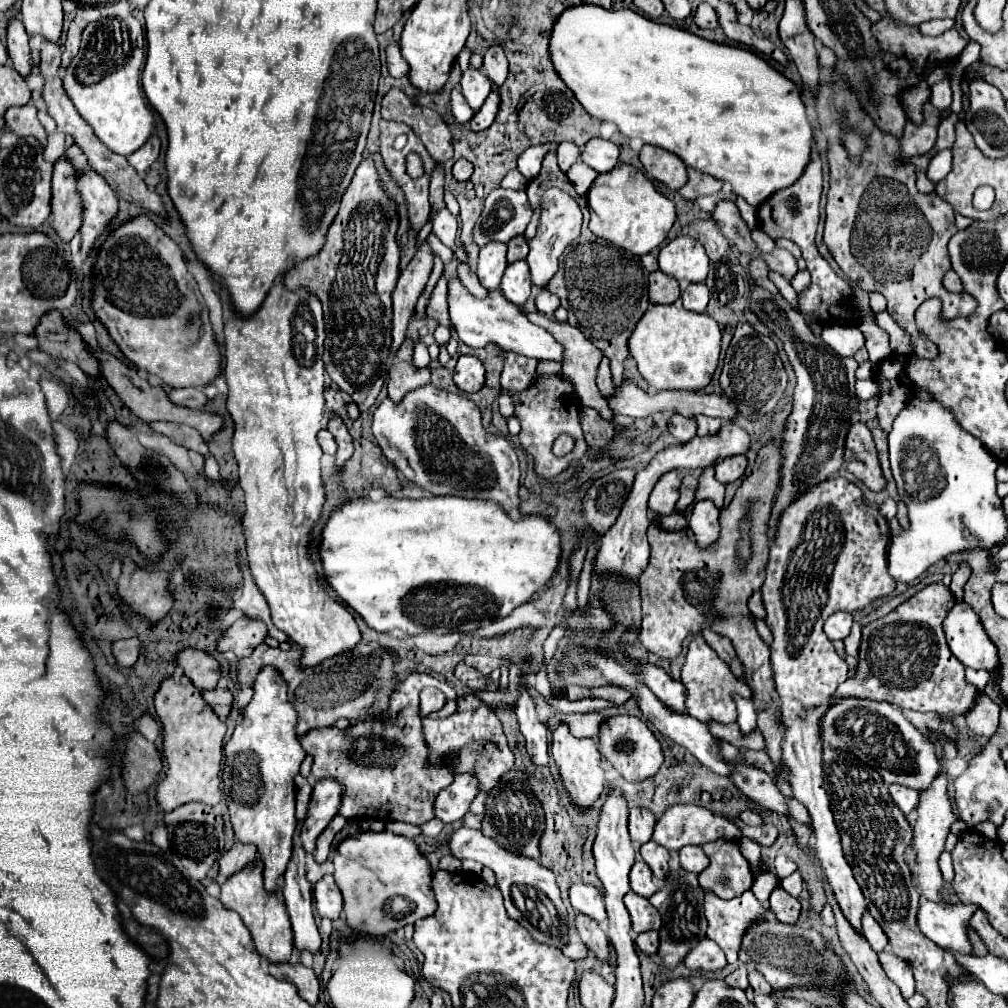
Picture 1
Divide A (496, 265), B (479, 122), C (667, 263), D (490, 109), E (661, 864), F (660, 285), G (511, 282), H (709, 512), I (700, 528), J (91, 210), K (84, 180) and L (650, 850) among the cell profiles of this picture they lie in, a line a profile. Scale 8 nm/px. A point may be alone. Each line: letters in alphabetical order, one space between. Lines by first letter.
A
B D
C
E L
F
G
H I
J K

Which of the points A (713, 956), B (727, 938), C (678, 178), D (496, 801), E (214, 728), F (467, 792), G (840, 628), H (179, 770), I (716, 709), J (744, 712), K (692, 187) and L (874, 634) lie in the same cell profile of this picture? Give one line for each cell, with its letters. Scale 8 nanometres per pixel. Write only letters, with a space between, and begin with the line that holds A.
A
B
C
D
E H
F
G
I
J
K
L

